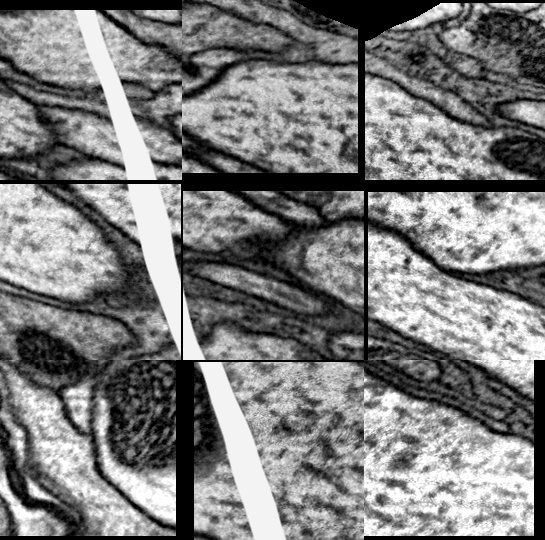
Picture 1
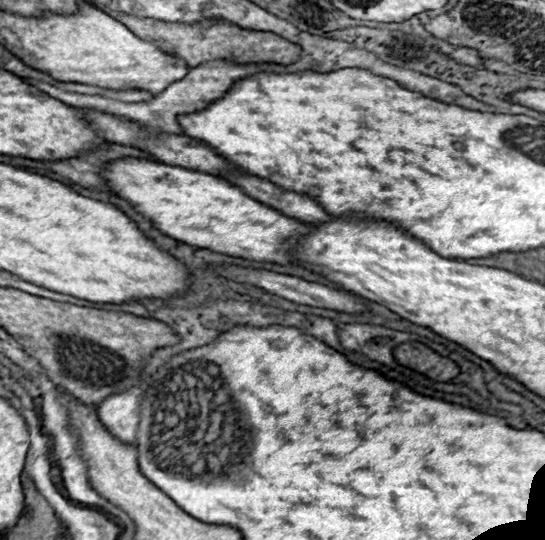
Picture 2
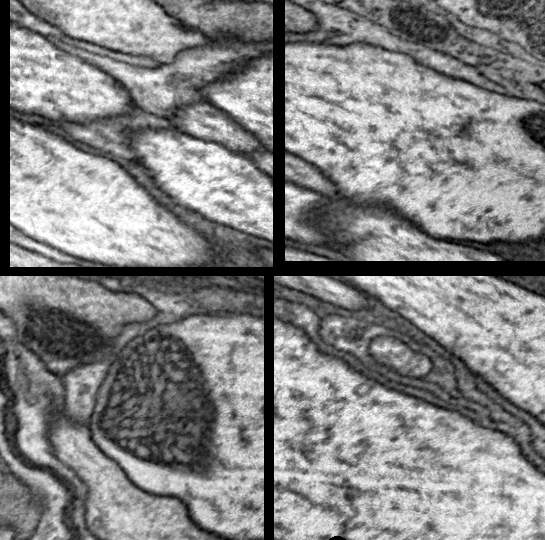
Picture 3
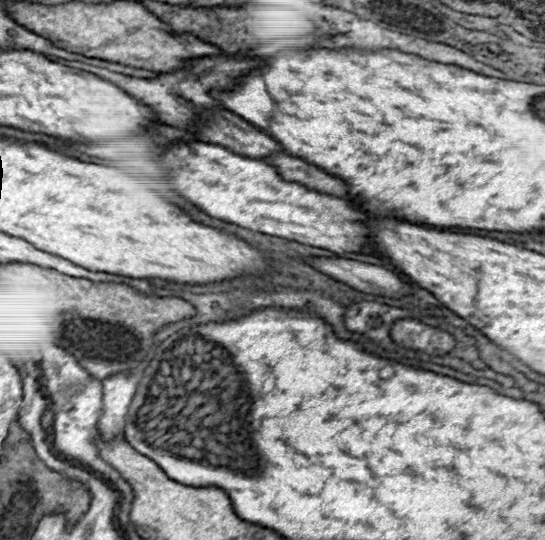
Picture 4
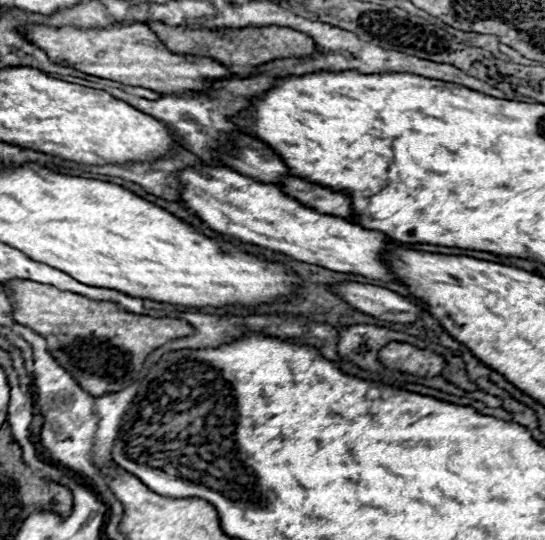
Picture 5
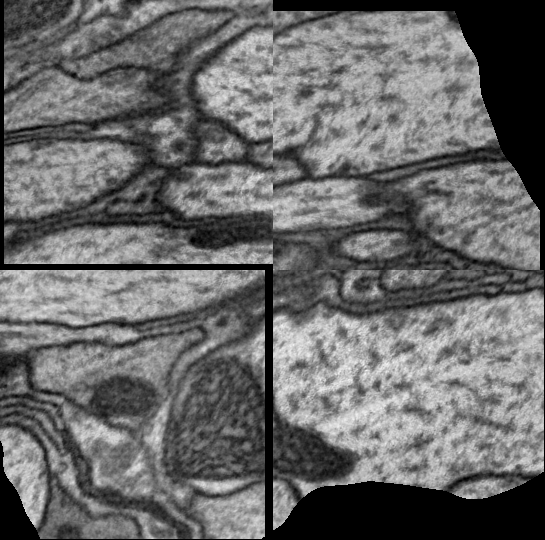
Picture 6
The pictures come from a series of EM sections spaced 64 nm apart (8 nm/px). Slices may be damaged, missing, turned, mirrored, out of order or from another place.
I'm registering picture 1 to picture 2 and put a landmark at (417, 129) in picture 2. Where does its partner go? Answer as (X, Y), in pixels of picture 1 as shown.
(424, 138)

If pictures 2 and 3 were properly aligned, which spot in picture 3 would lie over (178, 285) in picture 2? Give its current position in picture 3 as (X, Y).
(168, 248)

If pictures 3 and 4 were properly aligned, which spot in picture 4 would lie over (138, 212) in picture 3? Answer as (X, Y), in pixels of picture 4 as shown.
(144, 218)

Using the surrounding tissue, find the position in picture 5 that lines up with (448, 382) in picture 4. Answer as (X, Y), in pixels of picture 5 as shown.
(439, 400)

